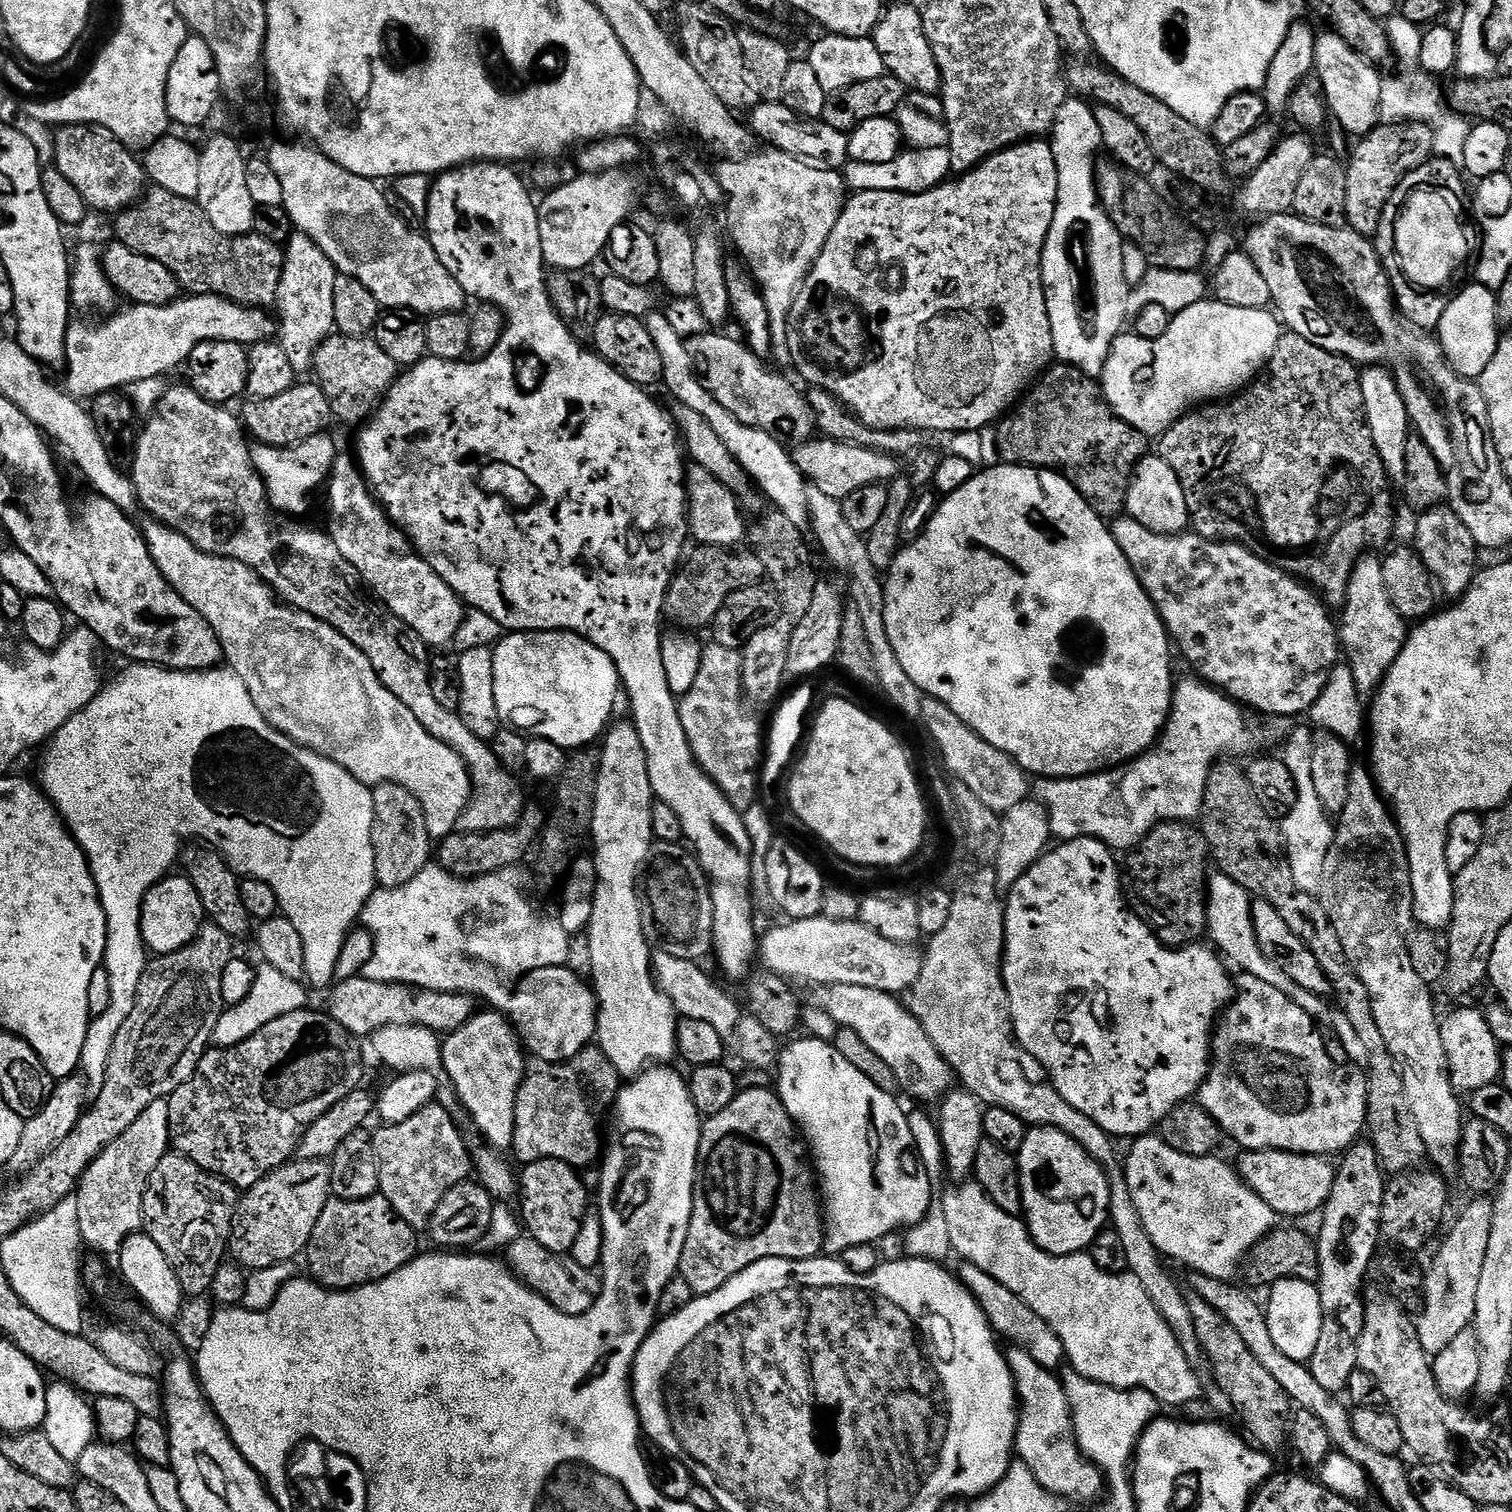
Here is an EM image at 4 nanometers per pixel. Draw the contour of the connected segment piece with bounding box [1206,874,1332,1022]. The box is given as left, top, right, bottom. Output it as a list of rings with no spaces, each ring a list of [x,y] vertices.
[[[1209,875],[1206,885],[1206,903],[1208,905],[1207,935],[1212,936],[1211,943],[1229,961],[1232,959],[1240,967],[1241,973],[1262,978],[1262,982],[1268,982],[1270,986],[1274,986],[1274,990],[1282,990],[1282,994],[1286,994],[1295,1004],[1302,1006],[1302,1010],[1306,1010],[1306,1014],[1310,1014],[1313,1020],[1323,1022],[1331,1018],[1332,1012],[1328,1009],[1329,1001],[1325,997],[1310,994],[1310,990],[1302,990],[1302,986],[1295,984],[1277,964],[1270,962],[1270,958],[1264,956],[1262,946],[1256,937],[1255,922],[1252,921],[1254,900],[1245,888],[1238,886],[1238,882],[1234,882],[1226,875]]]

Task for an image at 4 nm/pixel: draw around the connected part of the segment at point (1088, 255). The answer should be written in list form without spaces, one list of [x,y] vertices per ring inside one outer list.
[[[1069,99],[1062,110],[1058,110],[1050,140],[1054,162],[1058,166],[1058,202],[1050,234],[1042,250],[1042,282],[1054,338],[1054,356],[1061,364],[1069,364],[1090,377],[1100,378],[1103,377],[1112,343],[1125,331],[1124,319],[1128,316],[1130,285],[1126,282],[1126,274],[1122,274],[1122,250],[1126,241],[1104,213],[1094,183],[1098,167],[1096,155],[1102,152],[1103,140],[1093,109],[1079,99]]]

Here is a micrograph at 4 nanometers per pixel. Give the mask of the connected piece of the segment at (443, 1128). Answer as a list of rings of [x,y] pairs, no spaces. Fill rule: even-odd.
[[[439,1102],[427,1104],[418,1114],[408,1118],[406,1122],[398,1124],[384,1124],[380,1129],[372,1132],[372,1145],[378,1162],[380,1175],[379,1195],[387,1198],[390,1206],[403,1220],[417,1230],[427,1229],[434,1210],[438,1210],[438,1202],[446,1198],[450,1190],[459,1184],[465,1183],[474,1172],[474,1156],[464,1145],[460,1132],[456,1129],[456,1120],[453,1113]]]

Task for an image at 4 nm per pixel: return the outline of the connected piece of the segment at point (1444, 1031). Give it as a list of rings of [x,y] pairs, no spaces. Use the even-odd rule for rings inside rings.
[[[1460,1008],[1448,1017],[1443,1017],[1440,1037],[1448,1059],[1448,1073],[1452,1089],[1457,1094],[1471,1094],[1482,1090],[1482,1086],[1497,1083],[1502,1076],[1502,1046],[1494,1038],[1488,1025],[1487,1015],[1476,1008]]]

